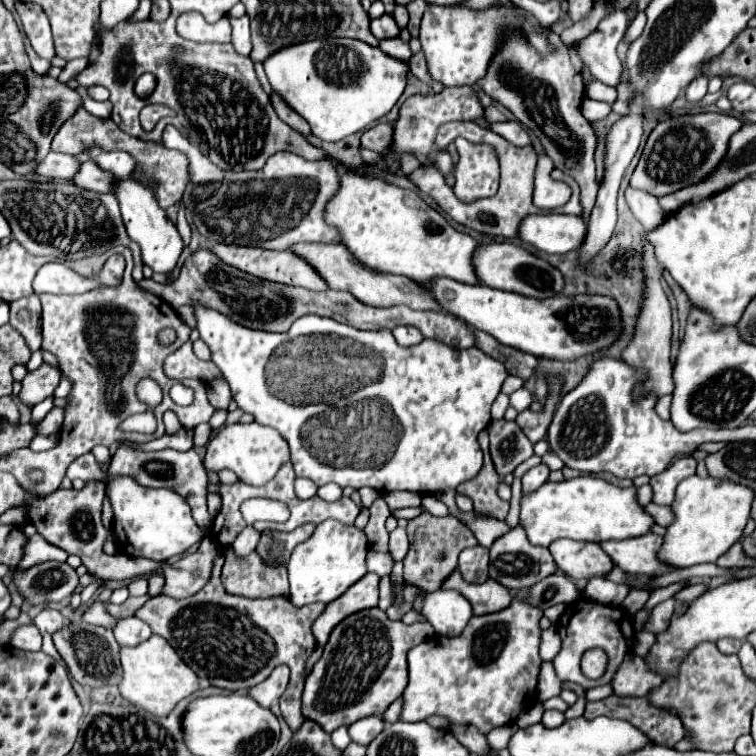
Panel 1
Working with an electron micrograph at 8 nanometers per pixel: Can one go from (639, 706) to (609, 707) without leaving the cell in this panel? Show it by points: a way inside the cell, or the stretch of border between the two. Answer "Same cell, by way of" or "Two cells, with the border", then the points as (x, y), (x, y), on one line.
Same cell, by way of (624, 702)

